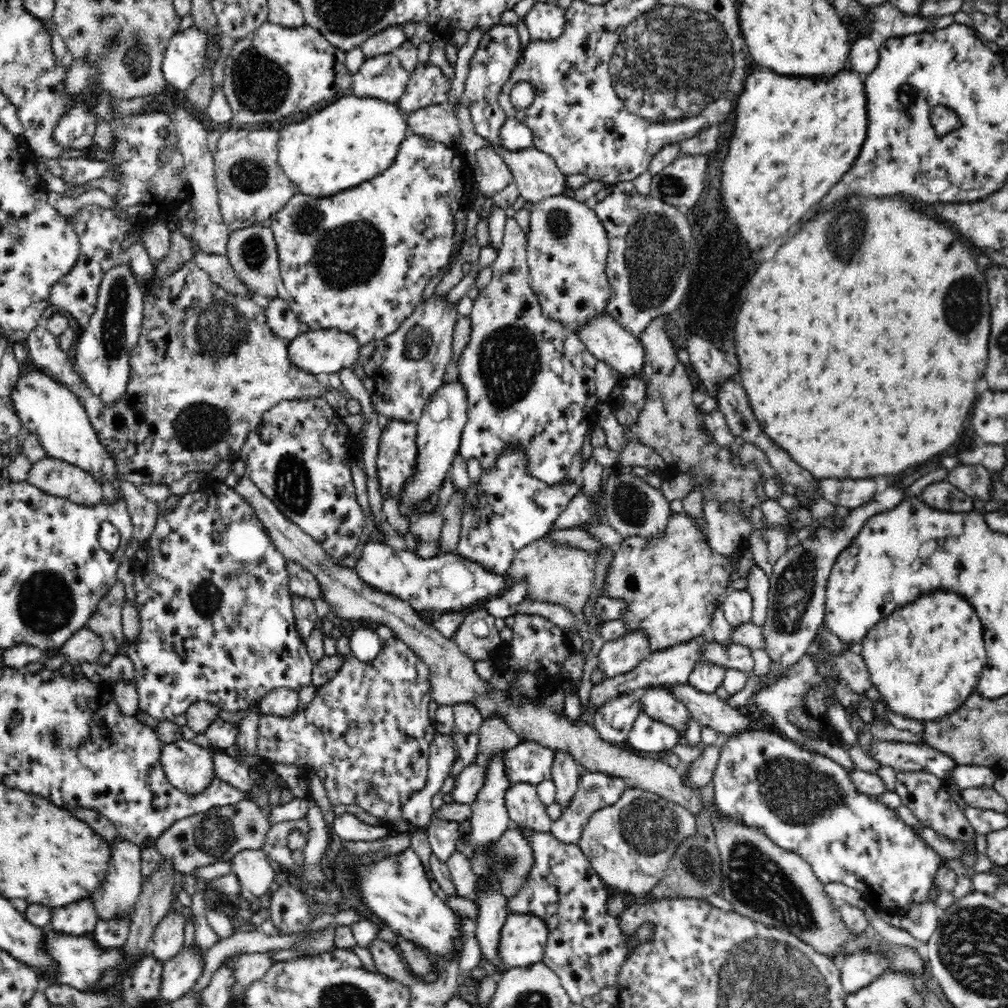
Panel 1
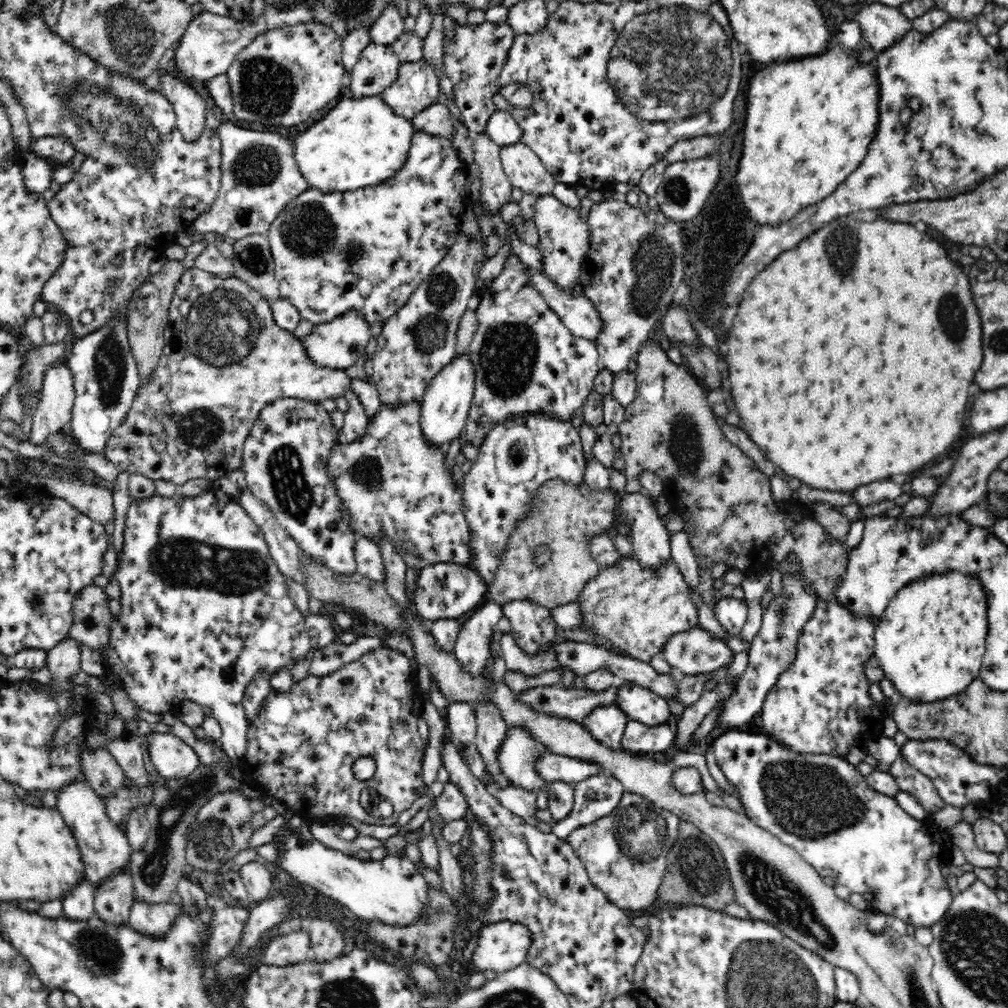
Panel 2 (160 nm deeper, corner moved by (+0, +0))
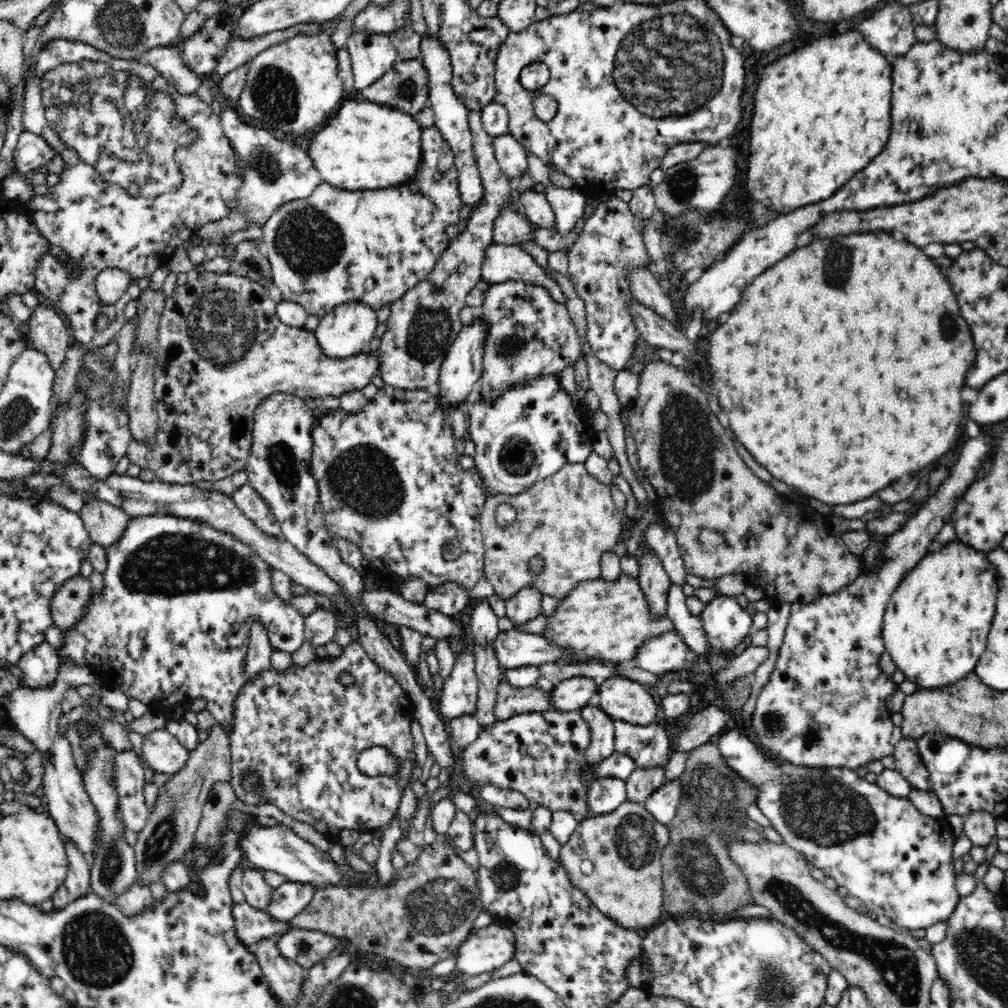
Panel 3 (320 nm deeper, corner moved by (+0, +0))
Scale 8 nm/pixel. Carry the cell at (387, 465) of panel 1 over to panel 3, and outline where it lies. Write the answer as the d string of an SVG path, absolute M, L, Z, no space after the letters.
M390 386L381 387L375 398L369 401L358 414L348 414L341 408L331 412L324 411L323 416L316 420L312 435L314 435L314 448L312 448L312 458L310 458L310 469L312 469L312 476L318 481L320 501L322 501L322 507L326 509L328 529L332 535L362 547L362 551L366 553L365 558L371 561L371 567L375 573L399 580L408 578L408 576L420 576L429 586L440 586L442 582L446 582L446 579L450 579L458 582L467 590L474 588L478 580L485 576L483 570L484 547L479 520L483 504L488 496L485 495L483 483L479 480L477 472L473 468L465 471L458 463L459 456L454 450L455 438L452 427L450 427L446 413L437 408L432 390L402 390Z

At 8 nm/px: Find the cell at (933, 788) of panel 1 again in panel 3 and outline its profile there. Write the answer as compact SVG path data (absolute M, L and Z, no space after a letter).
M902 738L894 747L895 771L899 772L913 789L928 792L931 790L929 772L920 760L914 740Z

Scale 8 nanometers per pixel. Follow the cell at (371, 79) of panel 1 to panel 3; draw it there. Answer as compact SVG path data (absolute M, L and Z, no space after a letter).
M350 32L345 48L351 56L354 91L359 94L380 81L400 60L389 37L382 33Z

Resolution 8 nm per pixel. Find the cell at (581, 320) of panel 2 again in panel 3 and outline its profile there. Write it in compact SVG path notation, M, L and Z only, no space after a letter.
M492 244L492 247L486 250L486 258L482 266L482 280L491 284L507 280L533 284L547 290L554 302L562 306L568 304L568 298L564 296L558 281L548 278L544 268L539 266L520 245Z

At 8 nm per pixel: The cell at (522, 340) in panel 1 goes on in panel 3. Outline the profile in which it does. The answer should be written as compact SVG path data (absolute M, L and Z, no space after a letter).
M507 280L506 282L501 282L497 284L490 284L488 289L484 294L484 301L482 302L482 306L480 307L479 320L481 320L481 324L483 324L483 330L485 330L485 335L483 336L482 343L482 374L480 377L480 384L482 384L482 389L479 394L481 396L481 400L487 400L488 404L496 403L498 398L502 398L508 390L512 390L512 388L517 387L530 387L534 380L538 378L560 378L562 372L570 366L570 368L574 368L576 370L576 364L580 362L580 360L584 360L587 358L587 351L584 348L584 341L582 338L578 336L578 332L576 332L576 326L574 326L574 322L568 313L568 309L557 302L554 302L550 295L547 293L547 290L540 288L539 286L534 286L533 284L526 284L522 281L515 280Z

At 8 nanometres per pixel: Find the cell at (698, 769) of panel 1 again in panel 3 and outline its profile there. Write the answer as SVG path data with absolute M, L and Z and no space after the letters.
M674 777L667 783L664 783L660 788L657 788L644 801L646 809L654 813L658 820L668 824L676 814L676 809L684 794L684 784L680 777Z

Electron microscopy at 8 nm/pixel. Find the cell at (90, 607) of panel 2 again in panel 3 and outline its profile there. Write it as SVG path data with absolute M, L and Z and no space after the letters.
M84 576L77 577L70 580L53 599L55 625L61 629L63 633L70 633L74 631L79 623L82 623L86 618L88 607L93 604L93 589L88 578Z

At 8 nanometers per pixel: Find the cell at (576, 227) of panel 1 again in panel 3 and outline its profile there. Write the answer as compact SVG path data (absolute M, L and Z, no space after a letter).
M530 188L524 190L520 198L522 213L530 224L536 226L536 228L556 231L557 217L545 193L540 193Z

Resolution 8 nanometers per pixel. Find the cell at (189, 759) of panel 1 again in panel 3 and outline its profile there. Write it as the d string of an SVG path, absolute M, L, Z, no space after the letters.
M165 728L143 736L142 754L153 770L162 774L180 772L190 758L190 751Z

